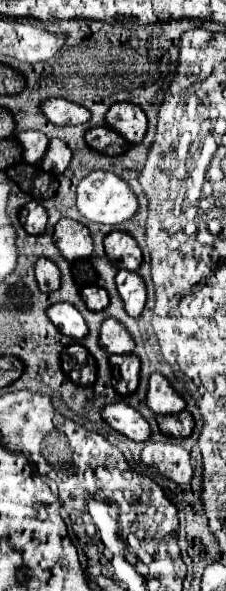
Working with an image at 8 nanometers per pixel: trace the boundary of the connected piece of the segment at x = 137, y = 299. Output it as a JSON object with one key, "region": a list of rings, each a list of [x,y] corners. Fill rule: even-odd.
{"region":[[[119,270],[117,278],[117,290],[125,302],[125,310],[129,316],[137,318],[143,308],[145,308],[145,300],[147,300],[147,290],[145,290],[145,282],[137,272],[127,272],[127,270]]]}

